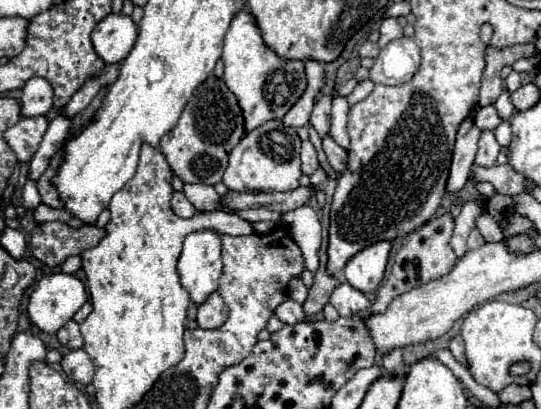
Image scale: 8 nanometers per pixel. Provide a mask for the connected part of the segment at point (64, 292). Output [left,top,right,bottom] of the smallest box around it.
[29,274,87,334]

